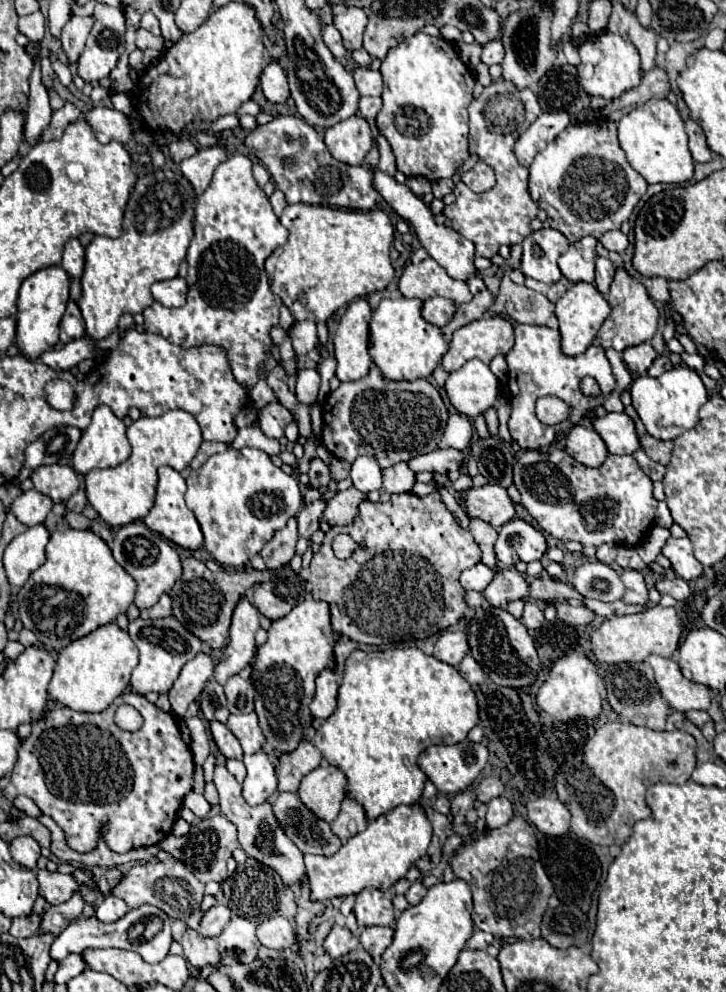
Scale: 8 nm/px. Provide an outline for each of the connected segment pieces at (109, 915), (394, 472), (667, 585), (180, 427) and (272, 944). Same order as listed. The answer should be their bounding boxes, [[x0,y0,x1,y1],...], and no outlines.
[[96,895,130,923],[368,463,416,501],[654,577,690,601],[84,409,204,527],[256,917,296,951]]

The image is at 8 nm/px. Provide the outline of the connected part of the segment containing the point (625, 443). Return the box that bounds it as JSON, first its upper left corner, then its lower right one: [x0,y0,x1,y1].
[592,413,640,455]

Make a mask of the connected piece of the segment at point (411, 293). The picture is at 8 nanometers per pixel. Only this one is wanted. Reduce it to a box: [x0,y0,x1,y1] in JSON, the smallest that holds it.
[400,257,472,305]

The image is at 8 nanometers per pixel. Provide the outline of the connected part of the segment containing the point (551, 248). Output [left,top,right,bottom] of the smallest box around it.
[520,227,570,283]

